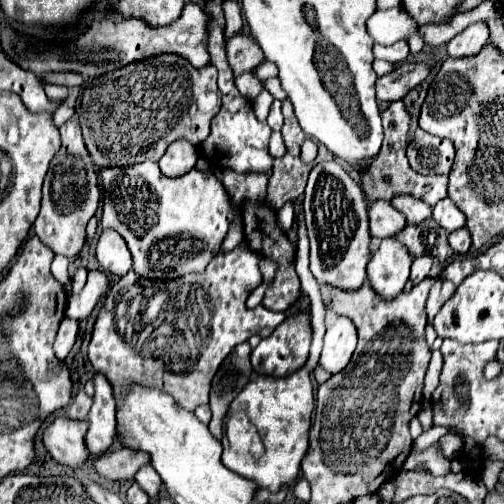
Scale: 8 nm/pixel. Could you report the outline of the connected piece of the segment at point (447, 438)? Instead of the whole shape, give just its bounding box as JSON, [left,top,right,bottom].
[440,434,462,456]

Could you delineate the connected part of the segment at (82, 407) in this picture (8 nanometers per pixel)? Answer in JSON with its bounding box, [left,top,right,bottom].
[64,390,92,420]

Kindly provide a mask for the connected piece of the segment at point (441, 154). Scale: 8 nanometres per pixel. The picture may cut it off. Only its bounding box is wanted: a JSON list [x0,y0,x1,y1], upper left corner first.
[408,128,454,174]

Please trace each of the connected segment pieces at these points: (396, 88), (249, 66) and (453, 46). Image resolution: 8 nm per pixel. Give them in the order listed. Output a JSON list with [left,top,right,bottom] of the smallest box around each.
[[376,64,426,102],[226,34,264,76],[448,20,488,58]]

